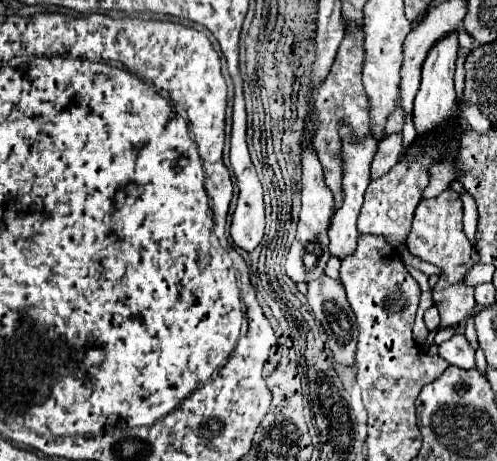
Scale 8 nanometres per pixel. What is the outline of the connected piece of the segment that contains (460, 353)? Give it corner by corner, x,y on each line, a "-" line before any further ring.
455,334
451,340
441,344
439,356
443,360
447,360
451,366
457,366
457,368
463,368
463,370
475,368
475,352
467,344
465,336
461,336
461,334

